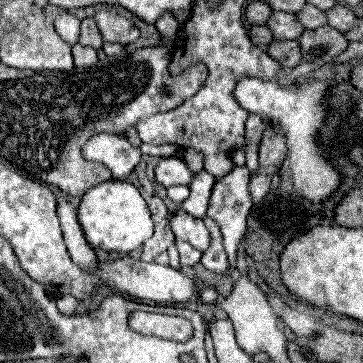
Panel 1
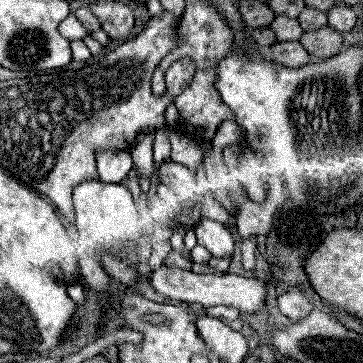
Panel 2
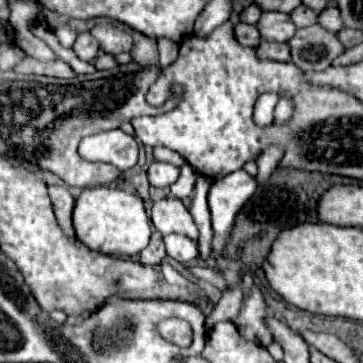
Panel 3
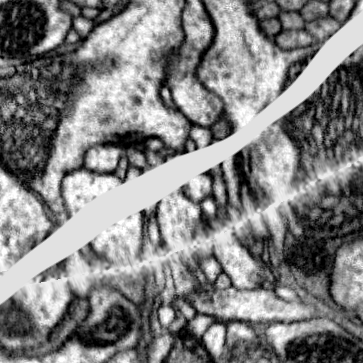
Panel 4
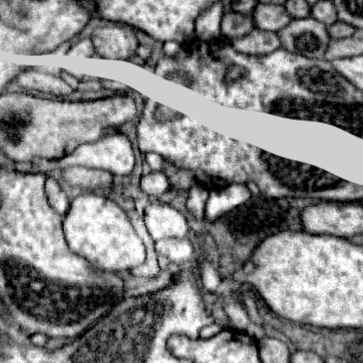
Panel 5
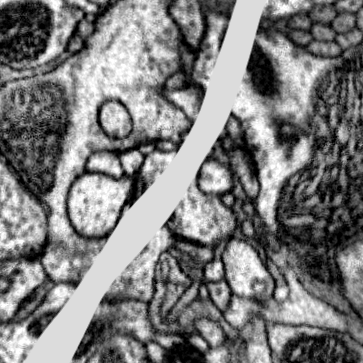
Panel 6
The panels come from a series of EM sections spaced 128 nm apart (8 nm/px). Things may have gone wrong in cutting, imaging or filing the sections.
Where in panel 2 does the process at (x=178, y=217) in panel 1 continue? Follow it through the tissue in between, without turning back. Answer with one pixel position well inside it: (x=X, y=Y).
(x=213, y=235)

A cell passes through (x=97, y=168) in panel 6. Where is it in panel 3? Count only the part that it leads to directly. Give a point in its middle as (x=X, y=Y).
(x=116, y=147)

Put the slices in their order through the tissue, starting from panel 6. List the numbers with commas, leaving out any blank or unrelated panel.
6, 4, 2, 1, 3, 5

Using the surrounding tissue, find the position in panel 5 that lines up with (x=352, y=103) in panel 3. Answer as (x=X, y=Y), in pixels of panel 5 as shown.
(x=356, y=87)

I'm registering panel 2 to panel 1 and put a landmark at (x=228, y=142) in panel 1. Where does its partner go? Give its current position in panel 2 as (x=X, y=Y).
(x=221, y=145)

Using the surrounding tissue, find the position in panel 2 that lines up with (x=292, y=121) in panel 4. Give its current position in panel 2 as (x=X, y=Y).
(x=285, y=115)

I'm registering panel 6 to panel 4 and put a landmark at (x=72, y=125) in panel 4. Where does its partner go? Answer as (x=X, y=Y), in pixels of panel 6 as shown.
(x=82, y=133)

